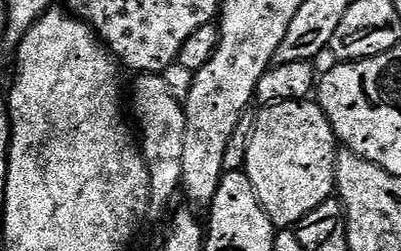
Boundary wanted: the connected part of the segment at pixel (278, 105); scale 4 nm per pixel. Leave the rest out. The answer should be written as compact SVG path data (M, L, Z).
M316 101L276 102L274 106L266 106L258 111L253 118L253 131L249 134L243 173L251 180L251 188L274 227L292 228L312 210L319 208L319 204L334 197L339 146L334 139L333 129Z

